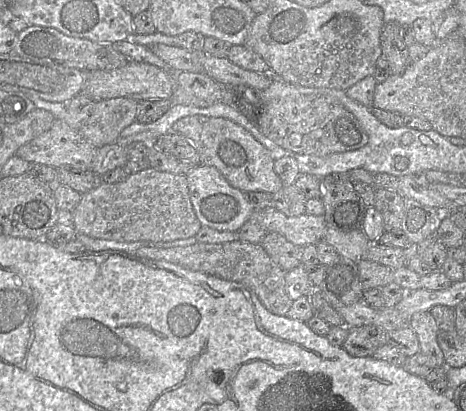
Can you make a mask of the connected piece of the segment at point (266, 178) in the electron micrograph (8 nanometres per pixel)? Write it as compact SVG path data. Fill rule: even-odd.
M191 115L177 120L171 133L184 136L195 146L200 165L215 167L232 187L244 193L274 194L284 186L274 171L275 160L270 151L246 129L229 119Z

